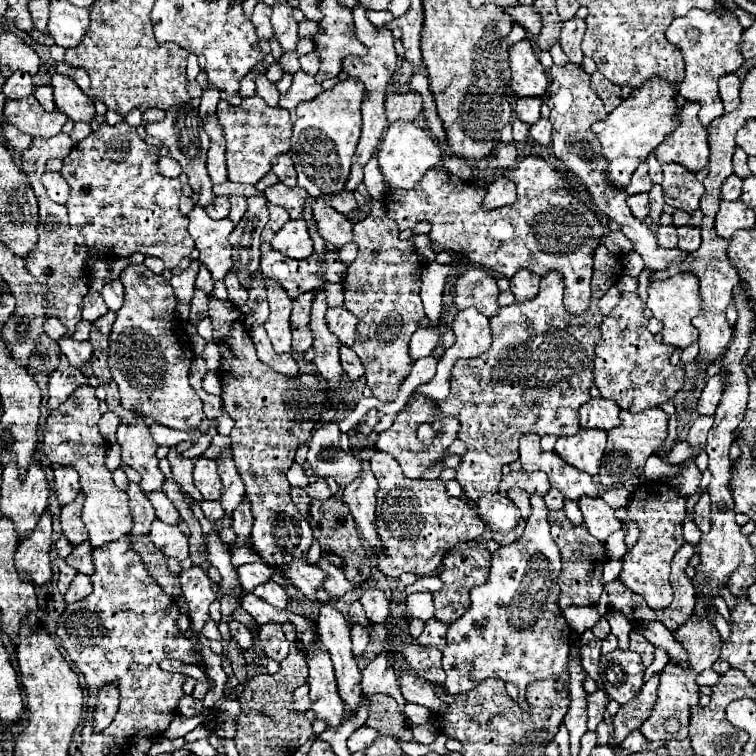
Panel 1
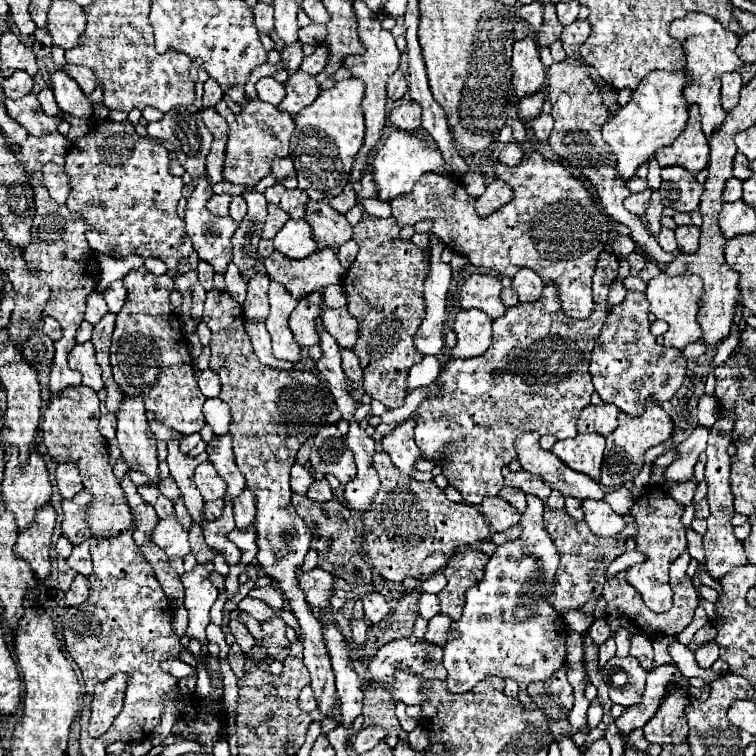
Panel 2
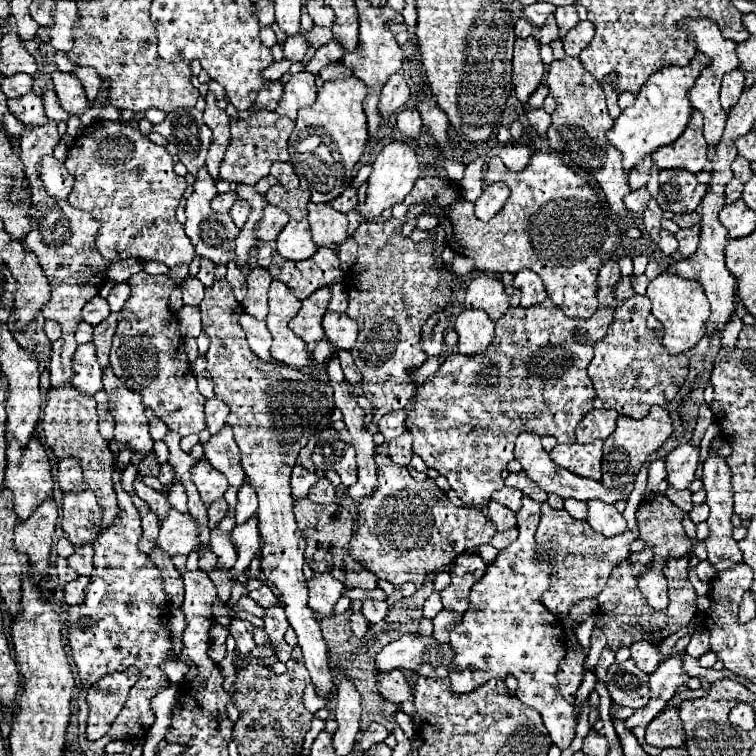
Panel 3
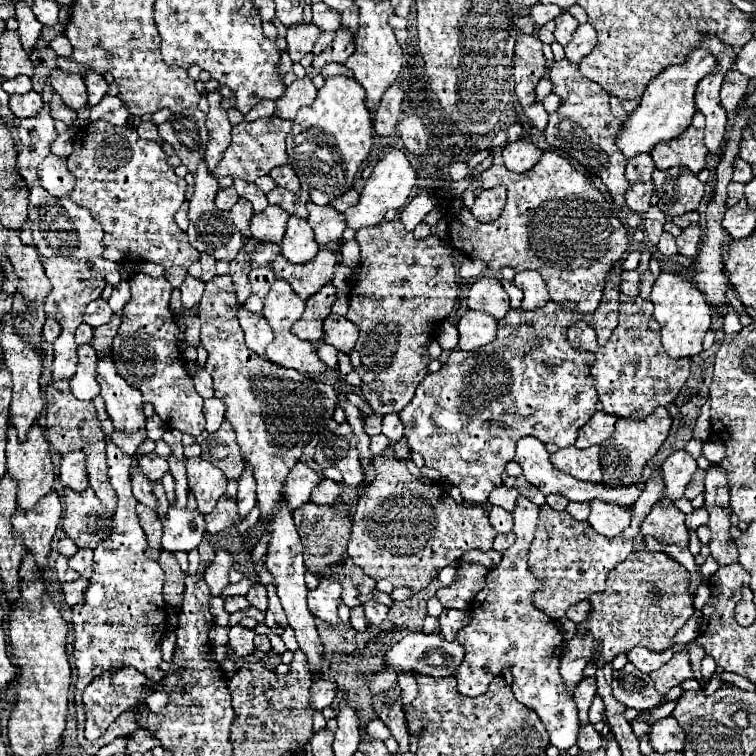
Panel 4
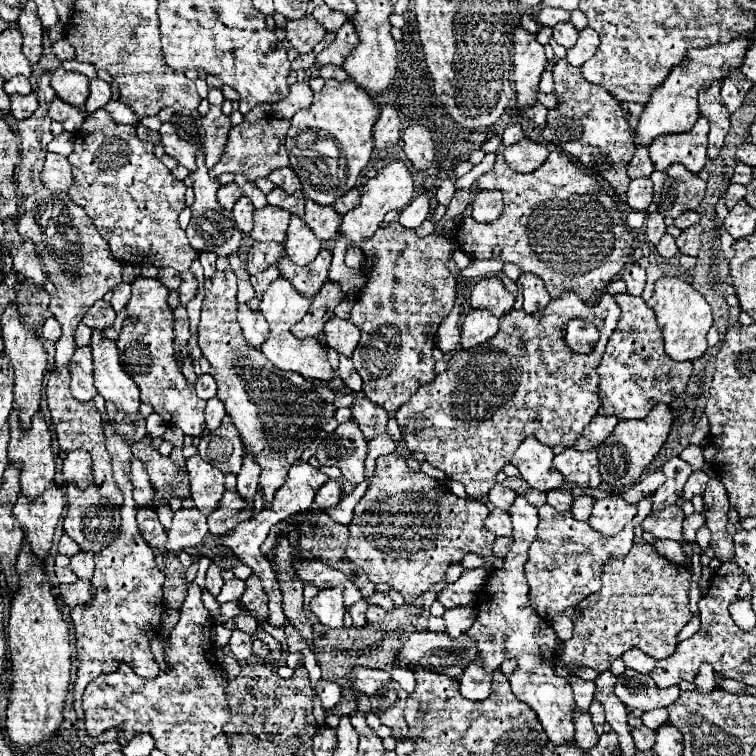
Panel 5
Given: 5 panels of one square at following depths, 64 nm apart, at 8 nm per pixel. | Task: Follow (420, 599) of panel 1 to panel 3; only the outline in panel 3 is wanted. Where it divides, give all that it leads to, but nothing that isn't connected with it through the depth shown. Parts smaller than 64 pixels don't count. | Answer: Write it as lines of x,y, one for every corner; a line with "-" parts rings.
434,592
432,596
428,596
428,600
424,602
424,608
422,608
422,616
424,618
434,618
438,612
442,610
442,602
440,602
440,594

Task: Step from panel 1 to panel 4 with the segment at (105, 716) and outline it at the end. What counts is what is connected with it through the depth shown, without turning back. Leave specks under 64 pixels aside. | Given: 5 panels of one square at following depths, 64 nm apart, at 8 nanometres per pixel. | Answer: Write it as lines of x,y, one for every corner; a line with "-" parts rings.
124,666
116,672
108,672
108,674
102,674
102,676
94,678
82,694
82,700
84,700
84,706
86,706
86,738
90,742
98,740
106,732
106,728
122,712
138,706
140,704
140,692
142,692
140,688
144,684
148,684
144,674
140,674
140,672
136,672
136,668
128,668
128,666

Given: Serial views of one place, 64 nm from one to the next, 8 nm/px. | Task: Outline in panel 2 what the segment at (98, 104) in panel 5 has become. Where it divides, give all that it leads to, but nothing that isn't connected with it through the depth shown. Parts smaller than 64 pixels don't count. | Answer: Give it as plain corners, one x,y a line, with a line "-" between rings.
66,64
66,66
62,66
60,70
64,70
68,76
72,76
72,78
80,84
80,88
84,90
86,96
90,96
90,94
94,92
94,88
96,88
96,78
94,78
94,74
92,74
90,68
86,68
86,66
72,66
72,64

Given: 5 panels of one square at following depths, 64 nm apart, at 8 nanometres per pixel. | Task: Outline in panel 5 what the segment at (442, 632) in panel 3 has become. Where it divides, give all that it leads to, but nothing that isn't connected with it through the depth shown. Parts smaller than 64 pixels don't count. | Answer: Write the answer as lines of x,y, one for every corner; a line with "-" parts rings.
462,606
462,608
450,608
444,612
444,622
446,622
446,634
452,638
458,638
460,634
464,634
474,618
476,618
476,608
474,606

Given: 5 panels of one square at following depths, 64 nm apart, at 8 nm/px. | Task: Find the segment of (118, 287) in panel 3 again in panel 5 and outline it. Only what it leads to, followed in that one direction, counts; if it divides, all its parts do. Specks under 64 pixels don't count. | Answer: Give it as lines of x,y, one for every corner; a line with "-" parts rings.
120,282
120,284
114,288
114,294
112,294
110,304
112,304
112,308
114,308
116,312
120,312
120,310
128,304
128,300
130,300
130,284
128,284
128,282

